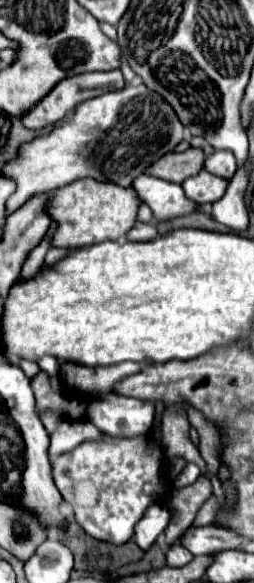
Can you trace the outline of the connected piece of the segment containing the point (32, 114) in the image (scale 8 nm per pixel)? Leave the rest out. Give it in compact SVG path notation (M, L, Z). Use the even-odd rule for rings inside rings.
M105 71L105 73L81 73L81 75L73 75L73 77L67 77L63 79L61 83L57 83L37 105L33 105L23 117L21 117L21 123L27 127L27 129L43 129L43 127L49 127L49 125L55 125L57 121L61 121L65 115L69 115L79 103L81 99L87 101L87 99L93 99L93 97L99 97L103 93L111 93L111 91L119 91L125 87L125 81L123 81L123 75L121 71Z

